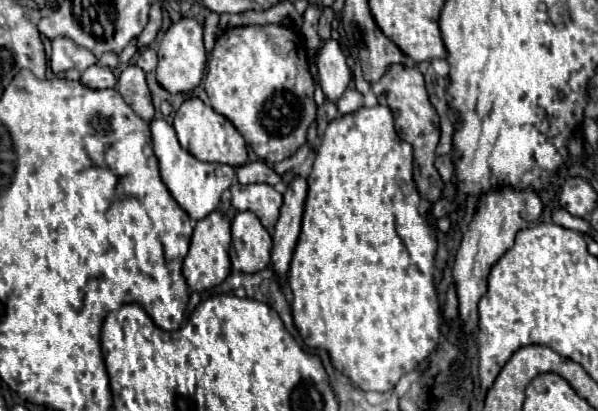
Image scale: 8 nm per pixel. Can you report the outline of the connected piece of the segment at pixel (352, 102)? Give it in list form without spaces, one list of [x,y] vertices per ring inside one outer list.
[[[347,89],[345,93],[343,93],[343,97],[339,99],[339,103],[337,103],[337,109],[345,115],[345,113],[353,113],[353,111],[357,111],[357,109],[361,109],[363,107],[363,95],[359,93],[359,91],[355,91],[355,89]]]

